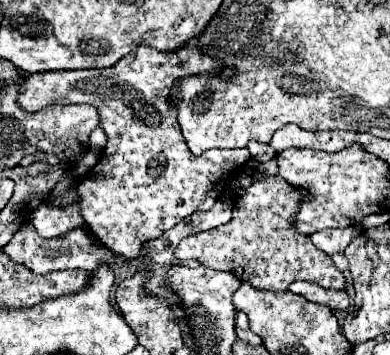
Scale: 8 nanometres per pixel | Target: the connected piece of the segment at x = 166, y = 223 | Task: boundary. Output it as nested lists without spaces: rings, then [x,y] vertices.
[[[188,42],[176,52],[160,52],[156,48],[140,46],[136,52],[124,56],[118,64],[106,70],[56,70],[22,76],[16,102],[22,110],[30,114],[54,104],[92,104],[94,108],[98,108],[100,128],[104,128],[108,136],[108,144],[104,150],[106,156],[102,154],[100,162],[92,168],[92,172],[78,184],[80,210],[90,230],[94,230],[94,236],[126,262],[140,256],[144,242],[158,238],[192,212],[210,210],[224,192],[226,178],[238,172],[250,158],[248,148],[218,150],[204,152],[202,156],[192,156],[184,142],[184,136],[178,128],[176,110],[172,110],[168,104],[168,92],[174,80],[206,72],[206,68],[214,68],[216,72],[222,70],[216,58],[204,56],[196,48],[196,44],[190,46]]]

